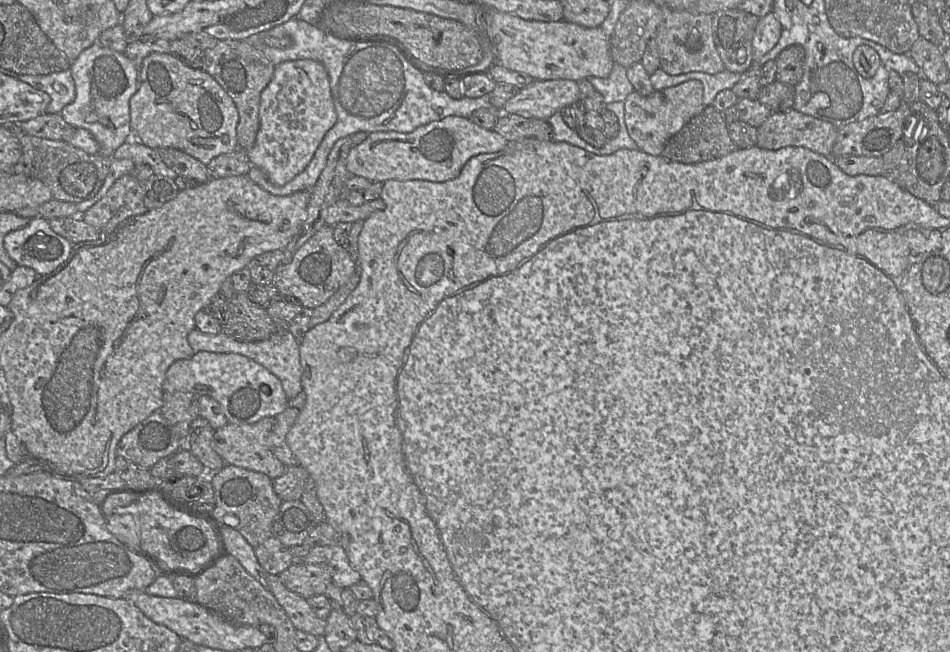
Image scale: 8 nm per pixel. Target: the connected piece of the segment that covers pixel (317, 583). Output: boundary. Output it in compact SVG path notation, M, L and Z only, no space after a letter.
M294 561L291 566L279 574L279 578L288 590L305 599L323 595L333 583L327 563L307 564Z

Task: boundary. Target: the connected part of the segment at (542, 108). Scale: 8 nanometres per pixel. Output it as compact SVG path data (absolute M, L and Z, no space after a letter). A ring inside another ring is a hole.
M536 80L509 99L502 109L502 114L547 120L580 98L582 95L578 83L574 80Z

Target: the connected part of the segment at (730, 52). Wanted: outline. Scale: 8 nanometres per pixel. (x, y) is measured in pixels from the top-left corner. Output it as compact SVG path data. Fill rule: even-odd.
M739 9L721 10L712 15L712 31L717 52L727 71L742 74L753 62L752 41L760 18Z

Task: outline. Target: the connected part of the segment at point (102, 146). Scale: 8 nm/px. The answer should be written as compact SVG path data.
M98 42L85 49L71 62L71 74L75 83L75 100L67 104L61 111L62 118L74 128L88 130L99 144L99 152L104 157L114 158L113 154L130 135L130 98L137 91L139 84L139 70L124 53L102 47Z

